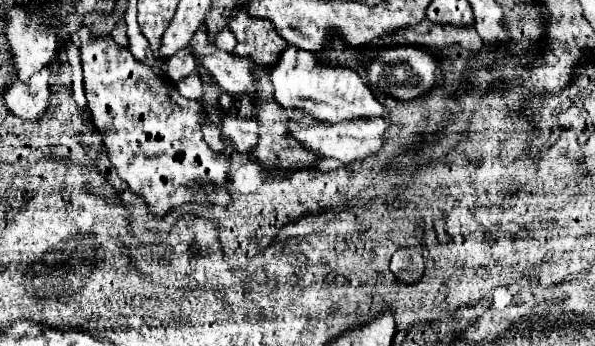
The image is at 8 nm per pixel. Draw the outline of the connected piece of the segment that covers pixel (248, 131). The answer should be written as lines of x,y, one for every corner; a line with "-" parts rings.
225,117
223,121
223,135
241,151
251,153
257,147
259,137
259,121
255,117

